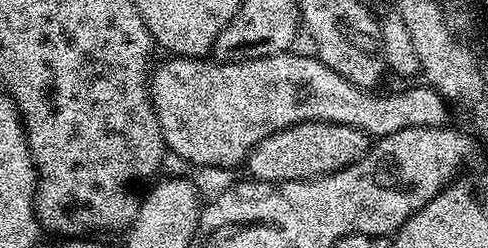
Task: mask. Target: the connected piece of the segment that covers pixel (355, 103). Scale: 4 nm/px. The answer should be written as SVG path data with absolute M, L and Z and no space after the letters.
M293 50L280 52L278 55L262 56L259 59L240 60L238 62L221 63L217 61L207 61L205 58L184 59L181 57L166 57L162 64L153 68L150 77L150 100L154 102L156 117L160 121L160 129L164 133L167 152L171 156L179 155L186 163L195 163L198 167L234 167L245 164L246 156L249 155L252 148L264 137L272 133L280 133L297 123L339 123L354 127L357 131L365 131L367 136L381 137L391 135L400 129L416 129L417 127L445 127L451 122L450 110L451 104L440 93L436 93L431 87L419 85L419 87L410 87L407 91L398 91L395 95L374 95L378 93L367 93L363 88L352 85L340 73L336 73L328 65L324 65L313 54L297 54Z

